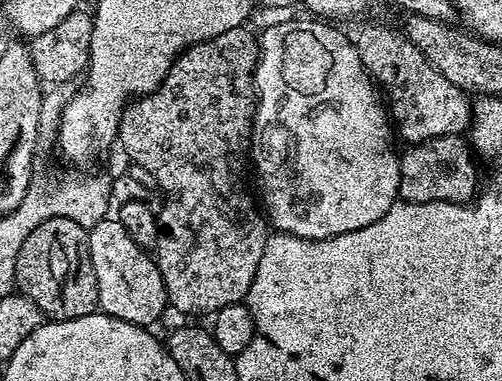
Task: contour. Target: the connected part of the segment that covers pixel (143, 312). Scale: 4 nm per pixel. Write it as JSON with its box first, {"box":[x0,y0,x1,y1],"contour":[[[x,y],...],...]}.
{"box":[87,219,169,327],"contour":[[[118,219],[99,221],[88,230],[87,264],[96,280],[95,298],[99,308],[126,323],[145,327],[152,324],[169,308],[166,287],[153,254],[138,247]]]}

